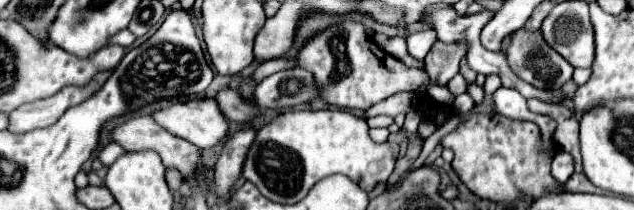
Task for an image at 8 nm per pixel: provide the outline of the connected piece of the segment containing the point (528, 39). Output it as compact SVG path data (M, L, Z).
M539 31L513 33L507 57L513 73L539 89L561 89L573 75L573 67L543 41Z

